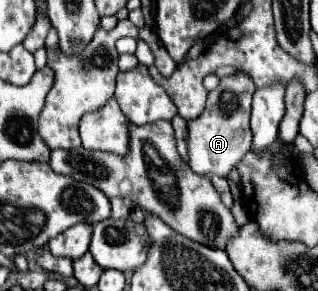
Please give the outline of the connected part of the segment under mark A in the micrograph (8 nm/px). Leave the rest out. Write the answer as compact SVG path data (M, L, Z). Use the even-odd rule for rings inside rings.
M244 73L220 79L220 85L210 91L204 113L188 123L188 165L198 175L218 175L228 177L230 169L240 163L240 159L250 151L252 133L248 129L250 105L254 95L252 79Z

